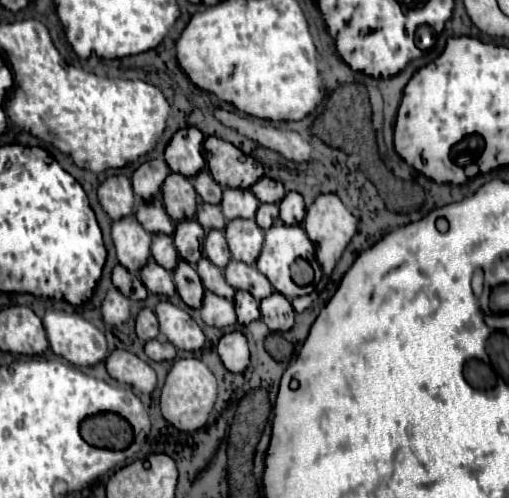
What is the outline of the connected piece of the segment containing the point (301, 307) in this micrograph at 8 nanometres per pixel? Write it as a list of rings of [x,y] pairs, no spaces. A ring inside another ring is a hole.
[[[314,291],[308,295],[295,298],[291,302],[295,312],[302,313],[303,311],[305,311],[307,308],[311,306],[312,302],[317,298],[317,296],[318,293]]]

